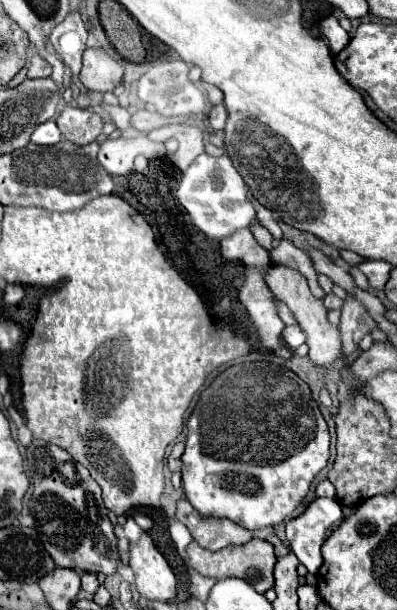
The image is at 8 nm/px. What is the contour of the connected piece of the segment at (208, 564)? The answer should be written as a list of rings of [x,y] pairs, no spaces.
[[[254,538],[250,540],[248,544],[244,546],[228,546],[220,552],[210,552],[210,550],[204,550],[200,548],[196,542],[188,544],[186,548],[186,554],[188,554],[188,560],[190,560],[190,566],[194,570],[198,570],[200,574],[204,576],[212,576],[212,578],[228,578],[228,576],[236,576],[236,578],[242,578],[246,580],[248,584],[254,586],[256,592],[264,594],[266,590],[270,590],[274,586],[274,566],[276,566],[276,554],[274,554],[274,546],[266,540],[260,540],[260,538]]]

